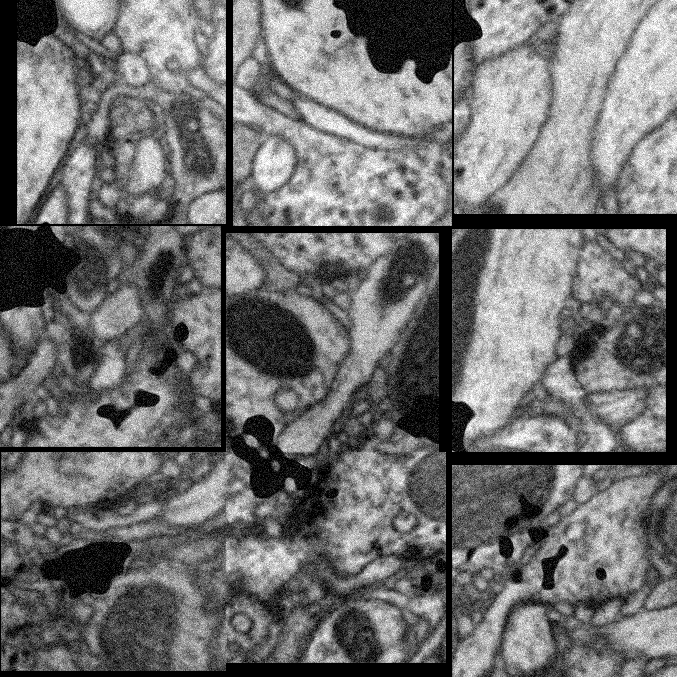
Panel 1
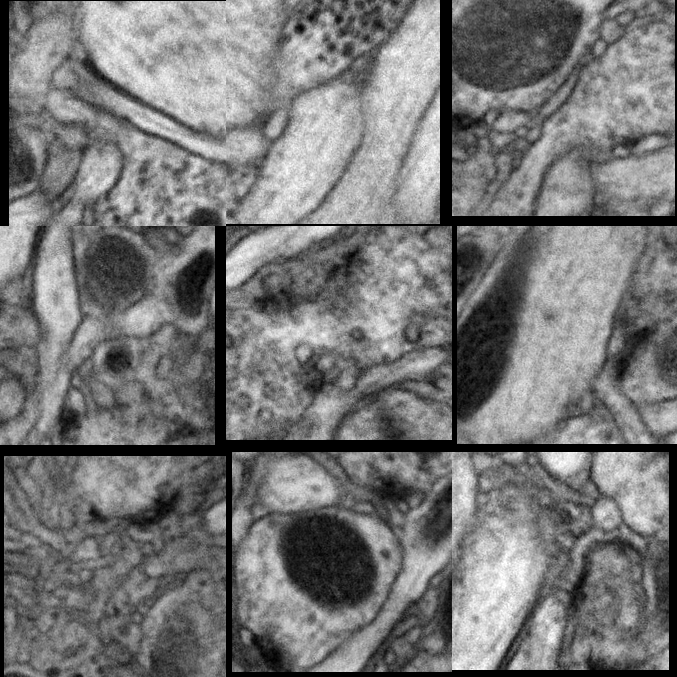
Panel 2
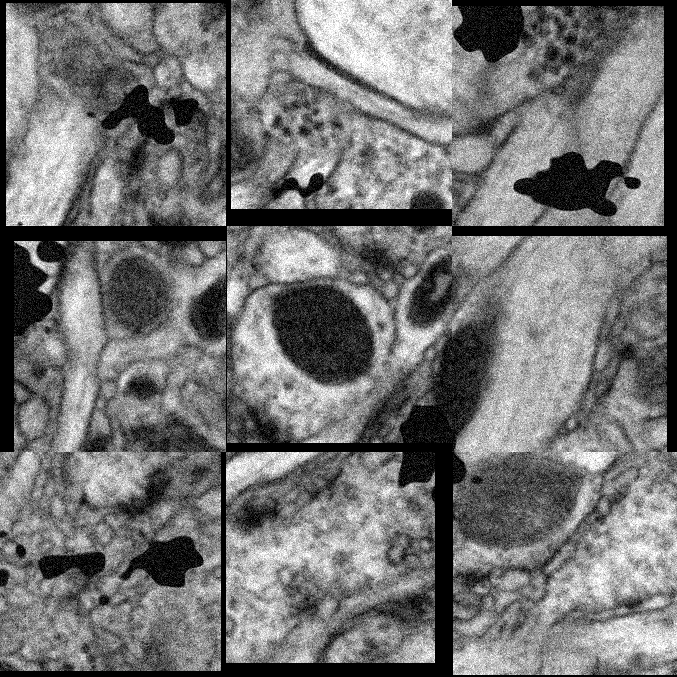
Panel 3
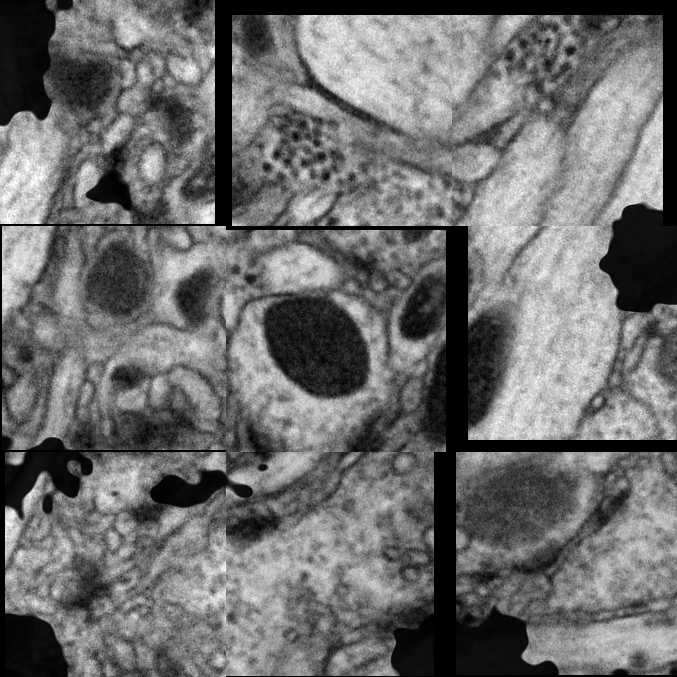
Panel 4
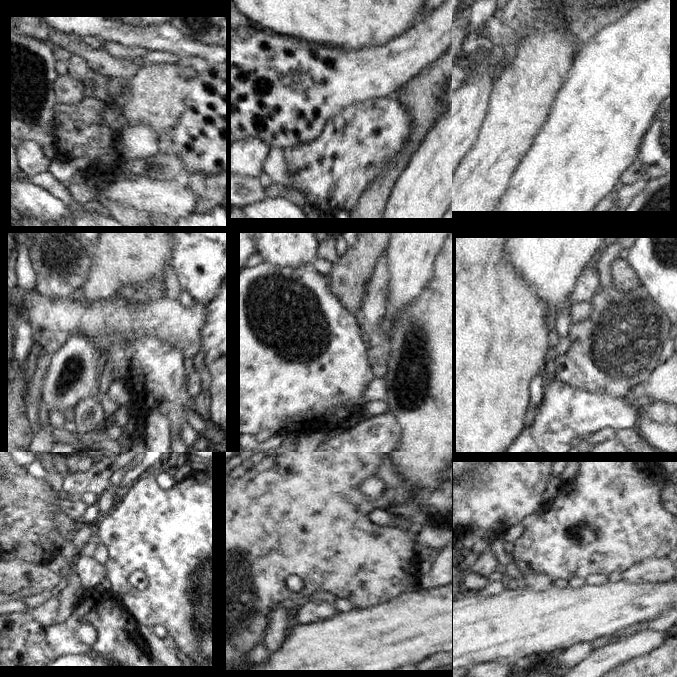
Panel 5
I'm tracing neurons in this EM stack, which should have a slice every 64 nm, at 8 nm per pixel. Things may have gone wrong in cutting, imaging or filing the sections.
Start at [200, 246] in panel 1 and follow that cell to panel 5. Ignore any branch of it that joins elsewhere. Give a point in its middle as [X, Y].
[285, 240]

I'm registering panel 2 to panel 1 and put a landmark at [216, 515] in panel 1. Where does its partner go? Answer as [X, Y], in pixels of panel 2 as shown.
[243, 285]

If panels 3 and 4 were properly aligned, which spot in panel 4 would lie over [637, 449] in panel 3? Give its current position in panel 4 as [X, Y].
[663, 427]

